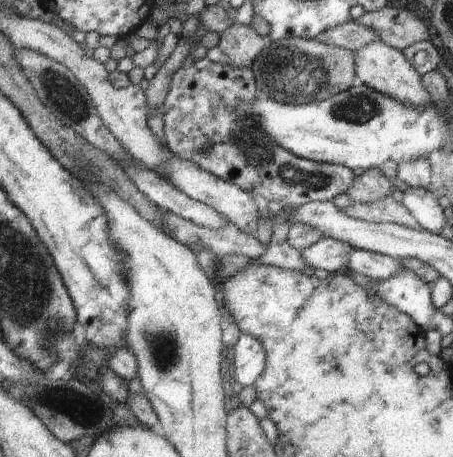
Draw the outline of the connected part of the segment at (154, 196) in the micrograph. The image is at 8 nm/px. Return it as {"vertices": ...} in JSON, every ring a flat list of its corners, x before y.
{"vertices":[[124,167,124,173,132,179,138,191,142,191,156,207,160,207,164,213,176,215,184,221,190,221,196,227,204,227,208,231,224,231,230,223,224,219,222,213,192,201,184,193,180,193,176,187,172,187,168,181,158,177,152,171,136,171,132,167]]}

